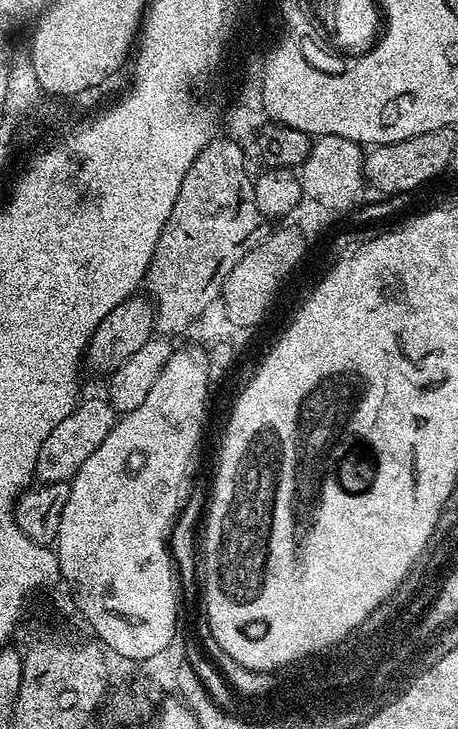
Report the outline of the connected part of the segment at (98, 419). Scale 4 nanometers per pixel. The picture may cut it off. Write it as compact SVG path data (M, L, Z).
M107 399L86 400L77 403L76 409L66 418L62 418L58 426L54 426L50 438L42 442L42 450L38 452L36 463L37 481L50 484L71 481L78 474L78 470L82 470L82 462L86 462L86 458L90 458L90 454L94 454L94 450L102 446L106 434L110 434L110 430L116 425L118 413Z

